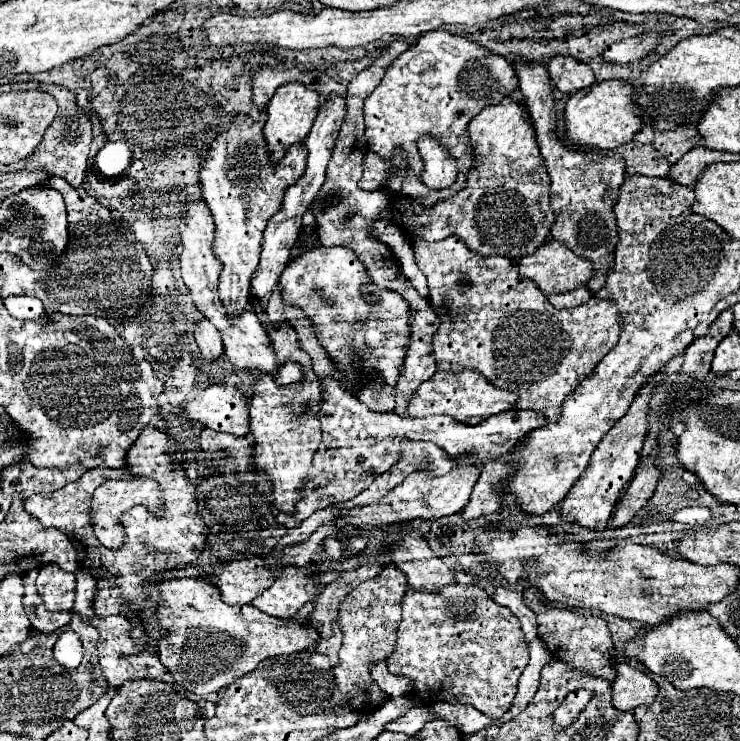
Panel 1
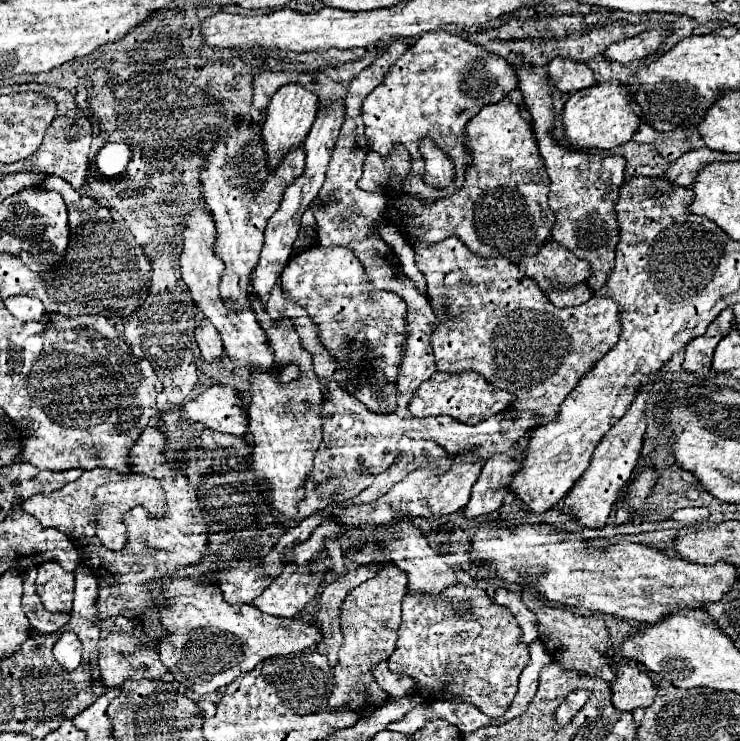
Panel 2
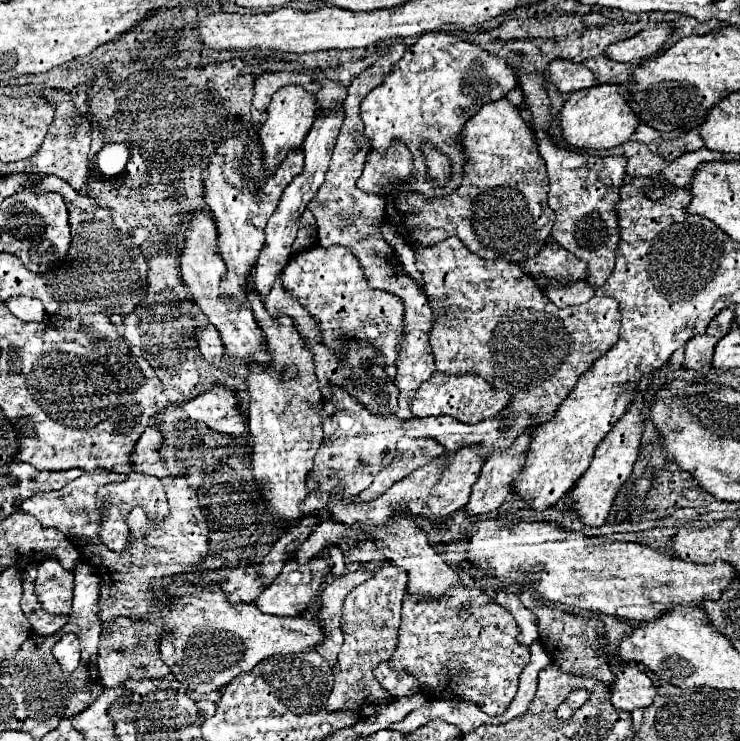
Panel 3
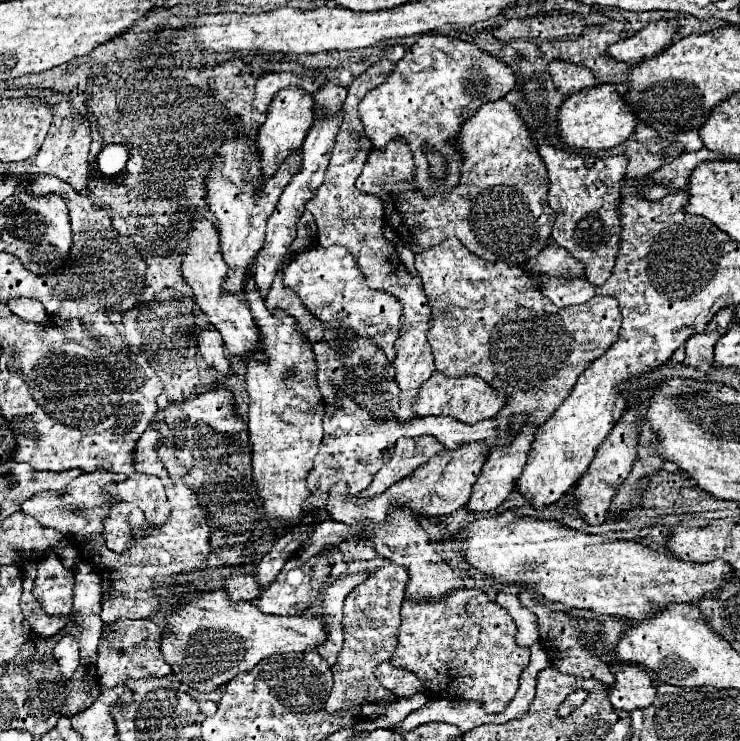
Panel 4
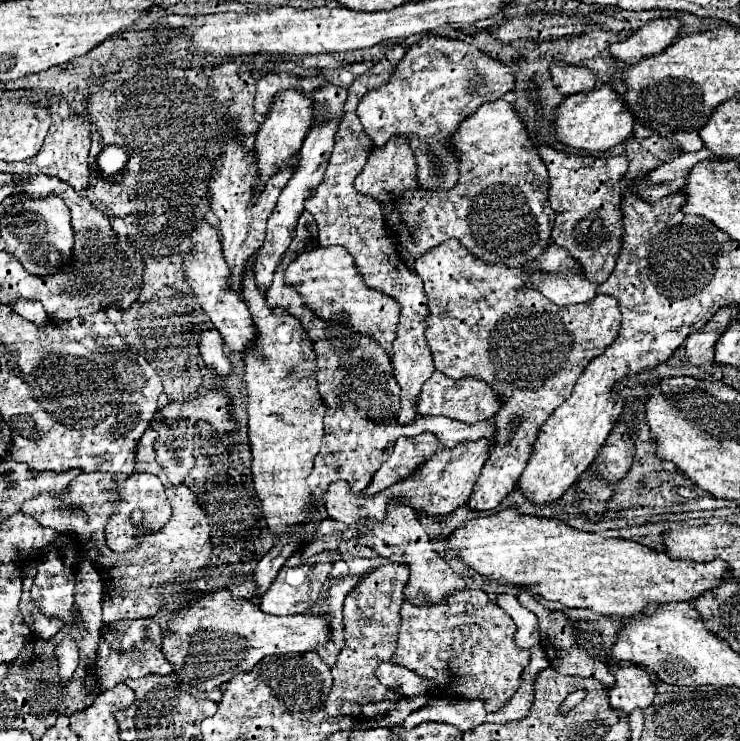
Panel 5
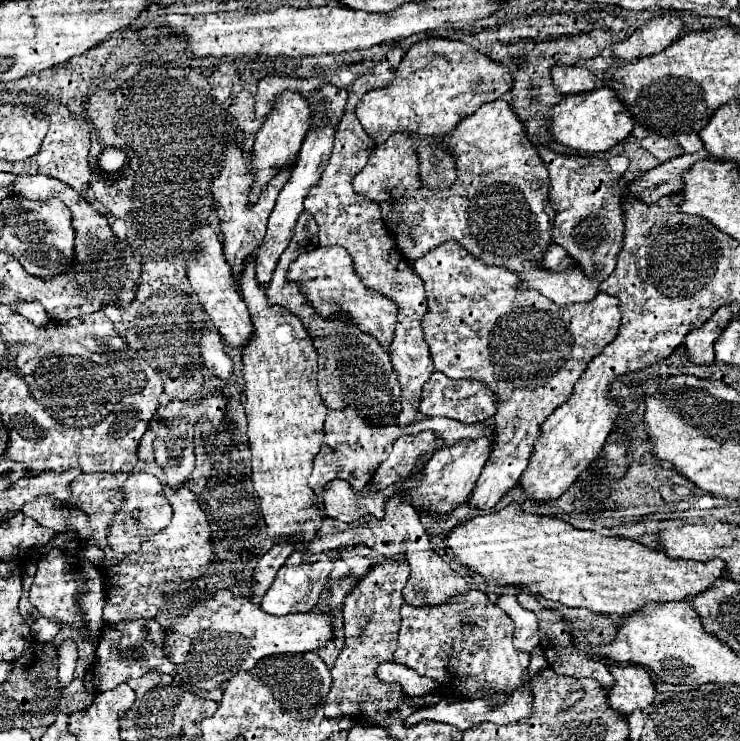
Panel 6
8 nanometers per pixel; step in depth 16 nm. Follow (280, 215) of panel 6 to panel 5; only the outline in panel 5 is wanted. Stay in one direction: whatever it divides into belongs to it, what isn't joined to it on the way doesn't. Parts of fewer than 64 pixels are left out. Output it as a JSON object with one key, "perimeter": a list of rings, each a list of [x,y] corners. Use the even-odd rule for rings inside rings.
{"perimeter":[[[340,118],[338,120],[328,120],[324,124],[314,124],[308,132],[308,136],[304,138],[304,144],[300,148],[300,166],[298,170],[294,172],[294,176],[290,178],[288,186],[282,190],[280,198],[278,198],[278,204],[276,204],[276,210],[272,212],[272,216],[268,218],[268,228],[266,228],[266,240],[264,240],[264,246],[260,248],[260,252],[256,254],[256,262],[254,262],[254,278],[256,278],[256,284],[262,292],[266,292],[272,284],[272,278],[274,278],[274,272],[276,268],[280,266],[282,262],[282,256],[286,254],[292,238],[296,236],[296,224],[298,224],[298,218],[300,214],[304,212],[304,202],[312,196],[312,190],[322,182],[324,178],[324,170],[328,166],[328,160],[330,160],[330,154],[332,154],[332,148],[334,148],[334,138],[336,138],[336,132],[338,132],[338,124],[340,124]]]}

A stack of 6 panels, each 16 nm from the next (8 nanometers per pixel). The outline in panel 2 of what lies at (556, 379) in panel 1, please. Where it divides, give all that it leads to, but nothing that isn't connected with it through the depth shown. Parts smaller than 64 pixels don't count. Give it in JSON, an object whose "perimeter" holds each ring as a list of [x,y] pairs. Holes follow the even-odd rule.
{"perimeter":[[[450,236],[442,242],[436,244],[416,244],[414,248],[416,252],[416,266],[420,268],[420,272],[426,276],[428,282],[428,300],[430,306],[436,314],[436,318],[440,320],[434,334],[432,334],[432,348],[434,348],[434,356],[436,356],[436,368],[442,372],[464,372],[464,370],[474,370],[478,374],[482,374],[492,386],[514,392],[516,394],[516,402],[514,408],[510,410],[532,410],[536,414],[540,414],[544,420],[556,420],[556,408],[560,408],[564,396],[568,396],[568,392],[572,392],[572,388],[576,388],[576,380],[580,380],[580,376],[584,376],[584,372],[588,372],[588,368],[592,368],[592,364],[596,364],[596,360],[600,360],[600,356],[604,356],[604,352],[610,352],[612,346],[618,340],[620,334],[620,312],[616,308],[616,302],[610,298],[600,298],[600,296],[592,296],[586,304],[574,306],[574,308],[556,308],[554,304],[550,304],[550,300],[546,298],[546,294],[532,284],[530,278],[522,276],[518,266],[514,262],[508,262],[508,258],[496,256],[496,258],[482,258],[476,256],[474,252],[470,252],[464,242],[458,236]]]}

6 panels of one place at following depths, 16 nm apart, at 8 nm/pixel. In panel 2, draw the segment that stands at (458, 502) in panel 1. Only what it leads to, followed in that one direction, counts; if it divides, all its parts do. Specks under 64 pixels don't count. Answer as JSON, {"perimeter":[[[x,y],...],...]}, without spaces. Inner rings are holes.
{"perimeter":[[[472,452],[450,456],[450,460],[452,460],[450,472],[438,476],[430,466],[424,466],[424,468],[408,474],[400,484],[396,484],[380,500],[376,500],[372,504],[352,506],[348,510],[344,508],[344,512],[338,512],[336,522],[346,524],[346,526],[364,526],[364,524],[382,526],[382,524],[390,524],[390,522],[406,520],[406,518],[436,520],[440,516],[448,516],[448,514],[460,512],[470,500],[470,492],[472,492],[472,486],[476,484],[478,476],[480,476],[482,464]]]}

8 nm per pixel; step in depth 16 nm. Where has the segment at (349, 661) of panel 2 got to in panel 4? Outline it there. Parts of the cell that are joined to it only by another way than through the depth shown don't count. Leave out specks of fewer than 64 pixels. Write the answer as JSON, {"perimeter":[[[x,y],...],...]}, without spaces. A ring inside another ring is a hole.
{"perimeter":[[[382,566],[366,582],[356,586],[344,600],[344,646],[338,654],[338,662],[332,668],[334,688],[326,702],[328,714],[354,714],[358,720],[378,716],[388,704],[396,702],[396,696],[386,690],[374,676],[380,662],[390,660],[396,650],[396,636],[400,628],[400,606],[404,600],[404,588],[408,572],[402,566]]]}

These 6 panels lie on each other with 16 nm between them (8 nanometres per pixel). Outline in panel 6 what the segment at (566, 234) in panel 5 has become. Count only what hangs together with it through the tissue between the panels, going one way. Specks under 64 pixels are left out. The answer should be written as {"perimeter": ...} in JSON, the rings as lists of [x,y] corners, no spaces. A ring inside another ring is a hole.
{"perimeter":[[[546,146],[540,148],[540,156],[550,174],[550,202],[556,212],[554,242],[566,248],[568,254],[586,268],[584,272],[588,272],[588,276],[598,276],[596,280],[604,282],[616,266],[616,256],[624,240],[622,188],[618,182],[628,168],[628,160],[624,156],[592,158],[560,154]]]}

